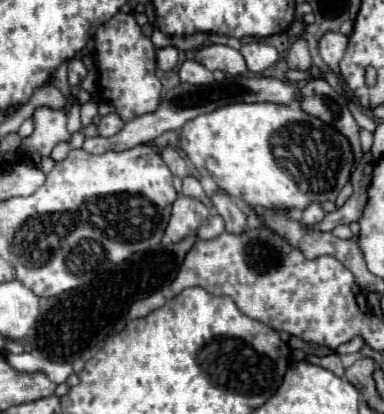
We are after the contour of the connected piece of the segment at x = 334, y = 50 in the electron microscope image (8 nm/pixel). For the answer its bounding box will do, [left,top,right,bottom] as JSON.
[319,32,347,76]

